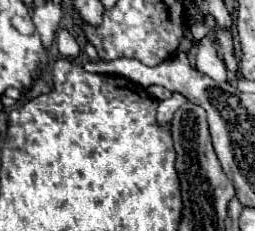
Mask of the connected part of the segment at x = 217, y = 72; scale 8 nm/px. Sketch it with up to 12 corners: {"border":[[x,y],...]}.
{"border":[[216,40],[198,42],[196,66],[216,82],[226,80],[226,64],[218,56]]}

